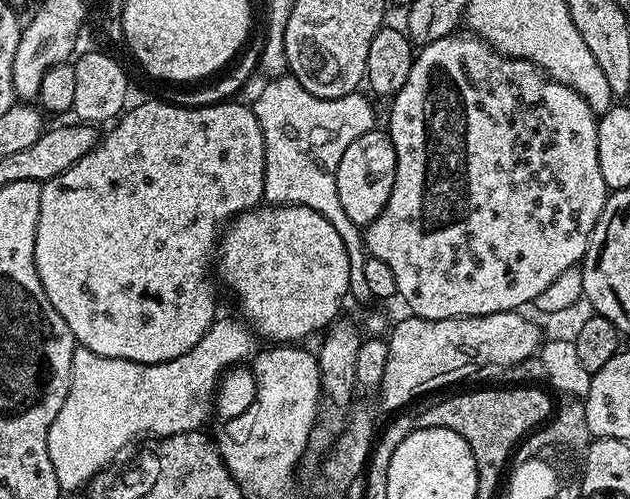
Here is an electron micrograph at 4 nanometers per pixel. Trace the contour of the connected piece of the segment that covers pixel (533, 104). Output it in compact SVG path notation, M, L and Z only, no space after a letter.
M457 32L450 38L434 40L434 44L419 47L412 59L410 76L406 84L391 99L392 111L388 114L386 129L392 137L396 153L394 188L386 208L363 231L364 248L371 257L383 260L398 280L396 293L399 301L408 305L407 313L426 320L450 320L451 318L481 318L503 310L519 311L520 306L535 303L536 297L566 268L580 266L590 244L594 224L602 216L602 208L609 196L606 180L602 180L602 168L598 168L598 116L582 100L574 88L549 78L545 71L521 58L508 58L499 54L481 38Z

